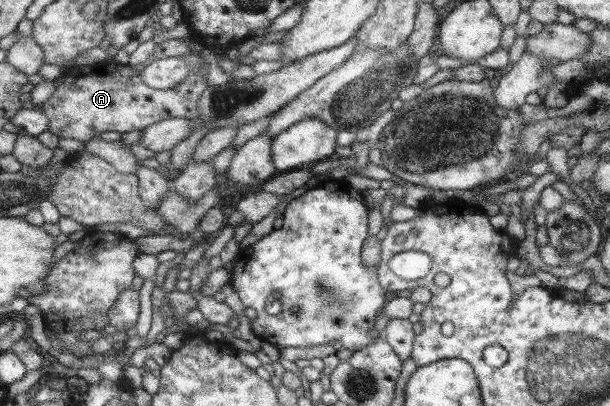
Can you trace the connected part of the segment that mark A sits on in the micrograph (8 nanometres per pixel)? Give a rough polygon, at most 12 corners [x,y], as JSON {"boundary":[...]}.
{"boundary":[[163,40],[148,63],[184,59],[176,87],[136,89],[120,62],[62,70],[41,110],[48,132],[83,143],[200,116],[206,55]]}

